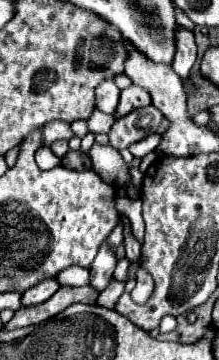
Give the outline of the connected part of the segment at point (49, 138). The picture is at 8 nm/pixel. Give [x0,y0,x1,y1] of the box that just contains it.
[41,121,73,147]

